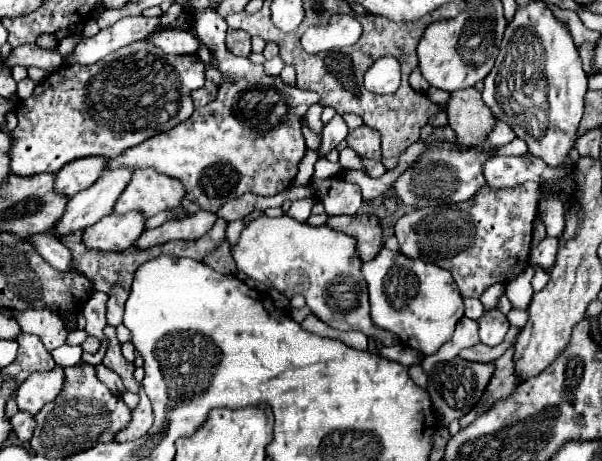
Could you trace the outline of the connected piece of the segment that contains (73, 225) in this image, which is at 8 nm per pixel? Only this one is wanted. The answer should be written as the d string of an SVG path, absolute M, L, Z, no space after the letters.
M109 169L85 191L69 199L69 205L57 223L57 233L73 233L97 223L101 217L113 213L115 201L129 185L135 169Z

